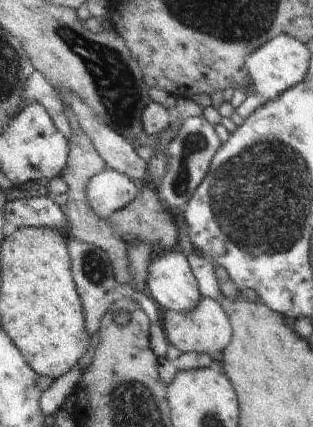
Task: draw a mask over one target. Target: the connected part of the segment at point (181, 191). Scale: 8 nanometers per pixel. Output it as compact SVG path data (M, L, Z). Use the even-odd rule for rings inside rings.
M187 117L181 120L181 127L175 138L167 145L165 157L167 157L167 169L159 183L158 195L165 206L172 213L182 211L187 201L193 195L195 187L201 183L201 179L209 172L211 159L222 143L215 133L214 126L205 121L203 117Z

